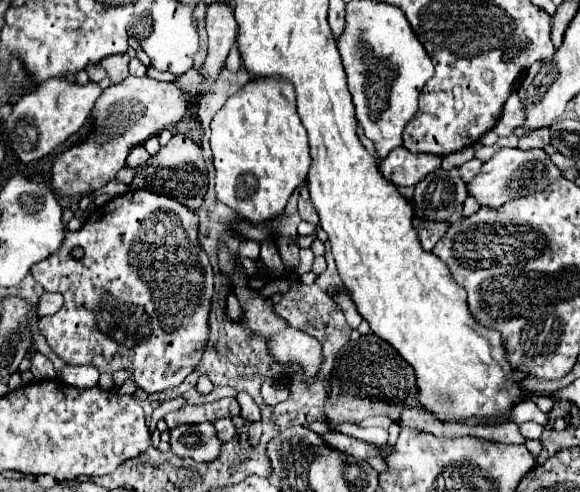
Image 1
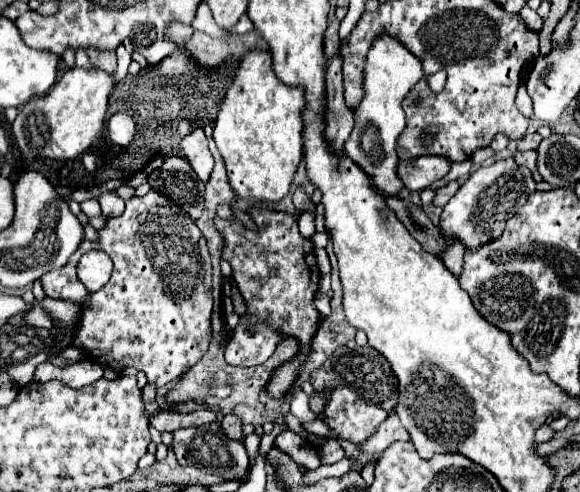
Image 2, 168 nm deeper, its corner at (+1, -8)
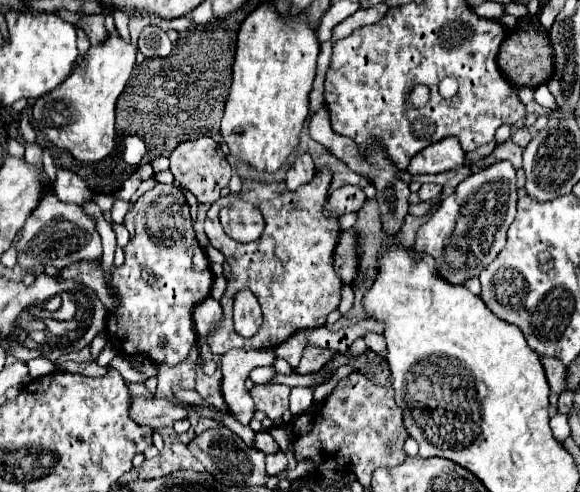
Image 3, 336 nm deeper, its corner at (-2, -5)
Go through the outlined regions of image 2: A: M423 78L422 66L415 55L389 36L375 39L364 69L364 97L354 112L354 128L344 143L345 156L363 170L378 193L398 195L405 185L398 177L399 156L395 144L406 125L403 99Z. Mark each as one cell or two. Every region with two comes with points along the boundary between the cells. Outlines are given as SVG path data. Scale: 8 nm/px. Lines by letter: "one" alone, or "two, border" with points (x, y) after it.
A: one

